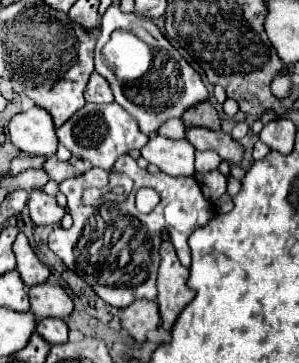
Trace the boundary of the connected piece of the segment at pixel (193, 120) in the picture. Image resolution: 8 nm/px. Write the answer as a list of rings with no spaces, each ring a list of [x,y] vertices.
[[[203,102],[195,108],[189,108],[181,118],[183,118],[183,124],[187,128],[203,126],[203,128],[209,128],[209,130],[221,130],[221,120],[217,116],[217,110],[209,102]]]

